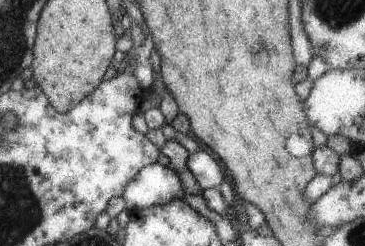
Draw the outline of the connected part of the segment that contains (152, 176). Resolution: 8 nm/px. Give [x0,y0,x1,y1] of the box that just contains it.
[123,163,177,211]

